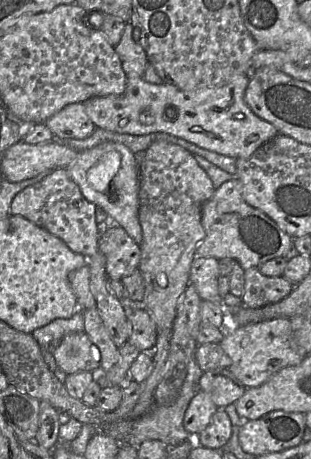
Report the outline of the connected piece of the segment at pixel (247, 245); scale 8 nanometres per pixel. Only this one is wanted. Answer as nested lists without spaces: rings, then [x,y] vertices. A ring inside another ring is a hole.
[[[233,177],[215,189],[212,197],[202,207],[201,222],[205,237],[196,249],[196,257],[232,259],[243,270],[258,267],[276,257],[285,257],[293,247],[293,238],[290,235],[264,212],[244,201],[242,184],[237,177]]]

